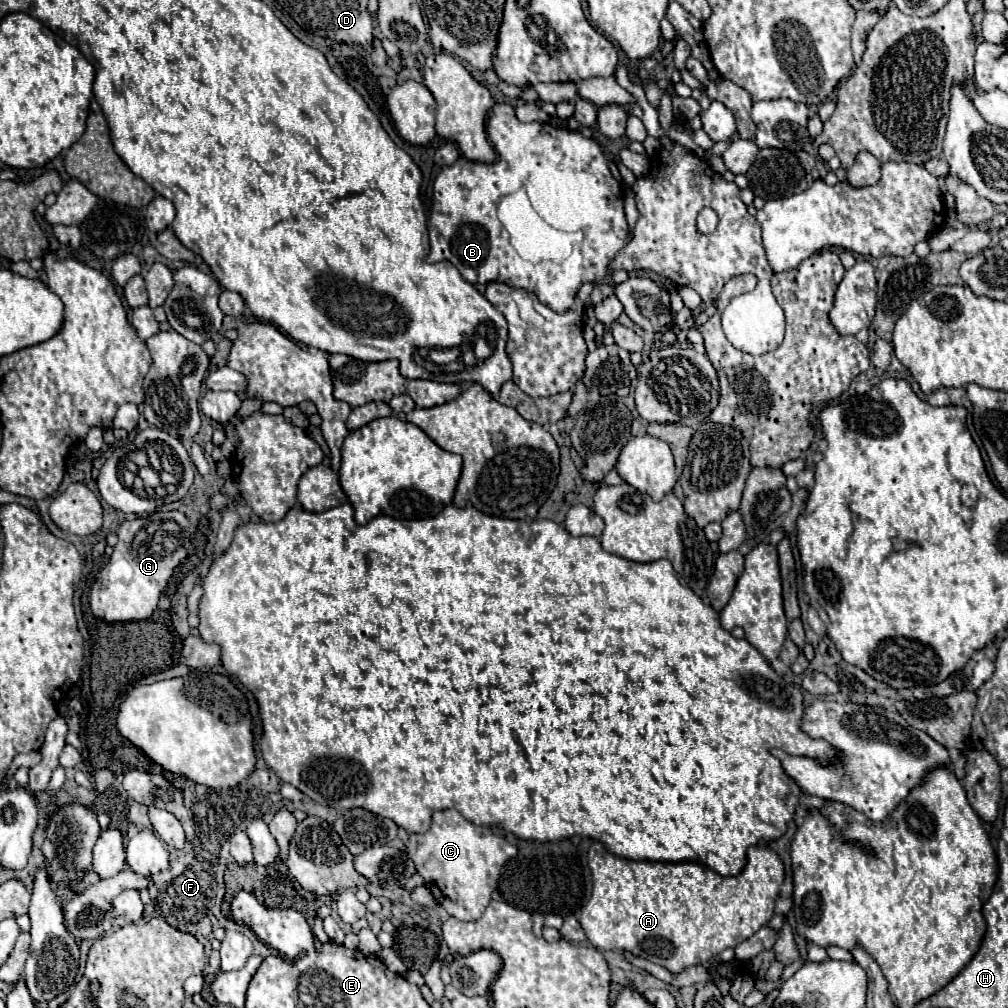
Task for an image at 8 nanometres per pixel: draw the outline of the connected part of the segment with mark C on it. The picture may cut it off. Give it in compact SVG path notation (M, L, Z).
M456 809L436 811L426 833L412 833L408 837L406 851L438 903L460 921L480 919L490 903L490 895L498 887L504 863L516 855L516 847L504 837L494 835L488 827L474 825Z

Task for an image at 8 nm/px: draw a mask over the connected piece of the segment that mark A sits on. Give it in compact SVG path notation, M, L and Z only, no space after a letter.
M602 843L590 845L588 867L592 871L592 895L578 917L588 941L600 951L632 951L634 955L658 963L672 973L706 963L724 949L740 945L740 941L764 927L774 915L774 903L784 881L784 865L780 857L764 845L756 845L748 851L748 863L736 877L722 877L712 869L700 867L698 863L622 859L608 855Z

